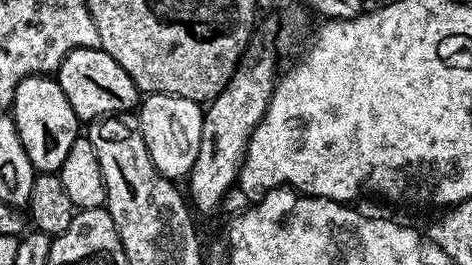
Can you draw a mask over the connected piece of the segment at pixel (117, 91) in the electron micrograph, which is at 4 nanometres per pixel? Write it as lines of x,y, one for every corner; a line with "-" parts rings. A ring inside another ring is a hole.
99,47
75,49
62,59
58,80
70,107
81,122
95,121
97,117
110,117
117,113
135,110
138,105
138,90
134,79
110,59
110,55

